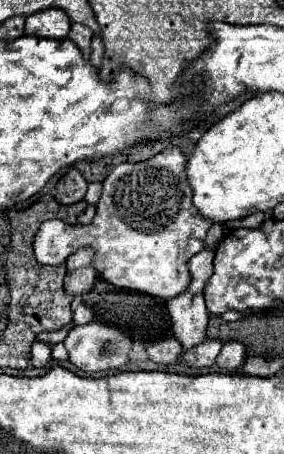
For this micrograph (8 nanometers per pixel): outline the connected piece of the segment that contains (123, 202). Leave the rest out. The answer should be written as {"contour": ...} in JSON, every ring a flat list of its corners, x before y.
{"contour":[[166,148,164,152,132,164,124,162,118,164,108,178,104,180,104,190,100,196,100,202,96,206,96,216,90,226,70,226,62,220,46,220,40,230,34,236,34,256,40,264,60,264,66,262,66,258,82,248,82,246,94,246,96,258,94,266,98,270,98,276,104,278,106,282,134,290,134,292,144,292,162,300,172,300,178,294,182,294,188,284,190,284,190,270,188,270,188,260,198,254,204,246,206,232,214,224,212,220,204,218,198,208,190,202,192,200,192,188,186,178,186,154,180,148]]}

